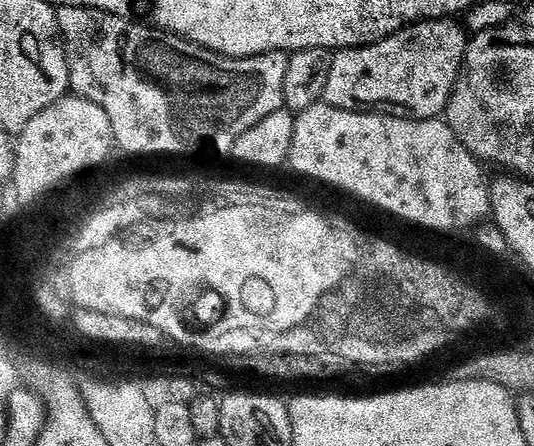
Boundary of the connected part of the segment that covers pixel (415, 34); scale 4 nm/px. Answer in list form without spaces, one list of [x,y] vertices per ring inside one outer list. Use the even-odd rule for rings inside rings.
[[[454,18],[445,19],[424,19],[422,23],[413,23],[410,27],[405,27],[401,31],[396,31],[393,35],[386,35],[381,41],[370,43],[367,47],[347,47],[343,51],[334,52],[333,70],[329,72],[329,85],[325,85],[323,99],[329,105],[337,109],[346,111],[365,111],[368,113],[378,113],[381,115],[395,115],[399,119],[438,119],[447,110],[447,102],[451,99],[451,94],[455,88],[455,83],[459,80],[459,74],[463,68],[463,58],[467,52],[469,42],[468,32],[462,22]]]

